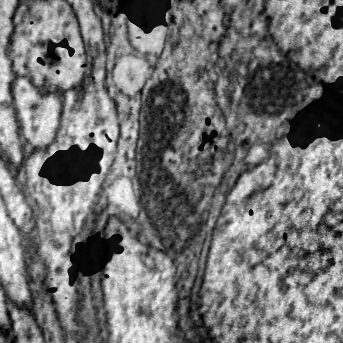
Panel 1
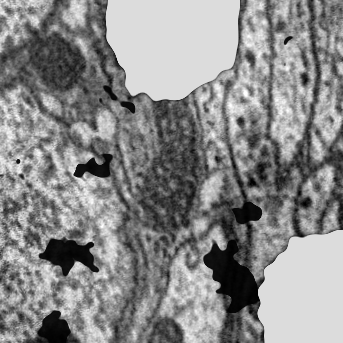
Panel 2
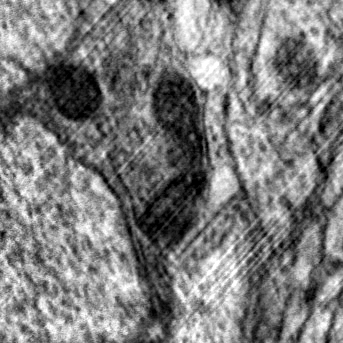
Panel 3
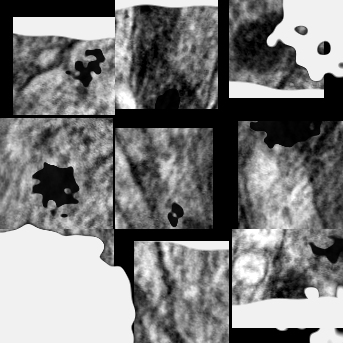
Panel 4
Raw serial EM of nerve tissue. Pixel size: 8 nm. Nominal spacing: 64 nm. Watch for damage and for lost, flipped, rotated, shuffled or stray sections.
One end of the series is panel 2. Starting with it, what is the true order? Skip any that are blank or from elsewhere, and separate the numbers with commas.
2, 4, 1, 3

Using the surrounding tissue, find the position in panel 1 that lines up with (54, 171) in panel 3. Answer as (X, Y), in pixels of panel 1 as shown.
(288, 171)

